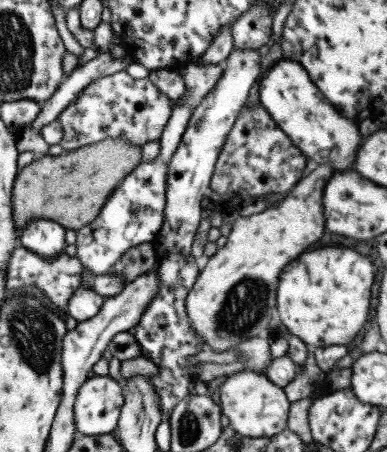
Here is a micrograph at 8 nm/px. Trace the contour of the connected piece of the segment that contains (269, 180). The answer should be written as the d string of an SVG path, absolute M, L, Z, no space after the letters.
M261 102L255 106L245 103L221 152L209 185L210 191L218 195L236 195L238 191L250 191L240 193L248 197L287 193L311 167L300 148L279 128Z

